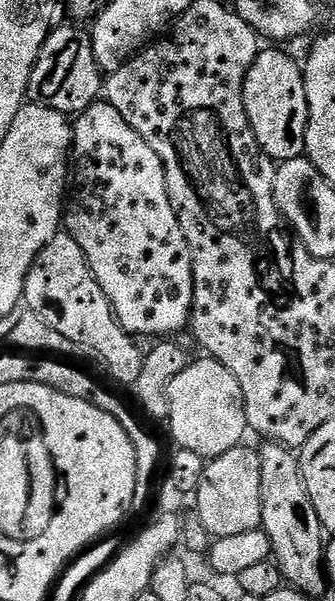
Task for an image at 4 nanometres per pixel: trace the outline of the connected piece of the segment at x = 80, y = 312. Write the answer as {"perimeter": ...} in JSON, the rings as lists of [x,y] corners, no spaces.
{"perimeter":[[[57,234],[53,240],[46,242],[46,246],[38,254],[34,266],[30,266],[30,274],[24,283],[23,303],[27,311],[37,312],[41,318],[58,334],[70,338],[81,349],[93,352],[98,356],[102,363],[108,367],[108,372],[120,384],[134,386],[138,382],[138,374],[142,374],[142,362],[144,352],[139,348],[137,341],[124,328],[120,326],[120,321],[116,318],[116,312],[112,308],[112,303],[106,298],[102,286],[94,278],[90,266],[86,262],[86,254],[82,254],[82,246],[73,236],[67,234]]]}

